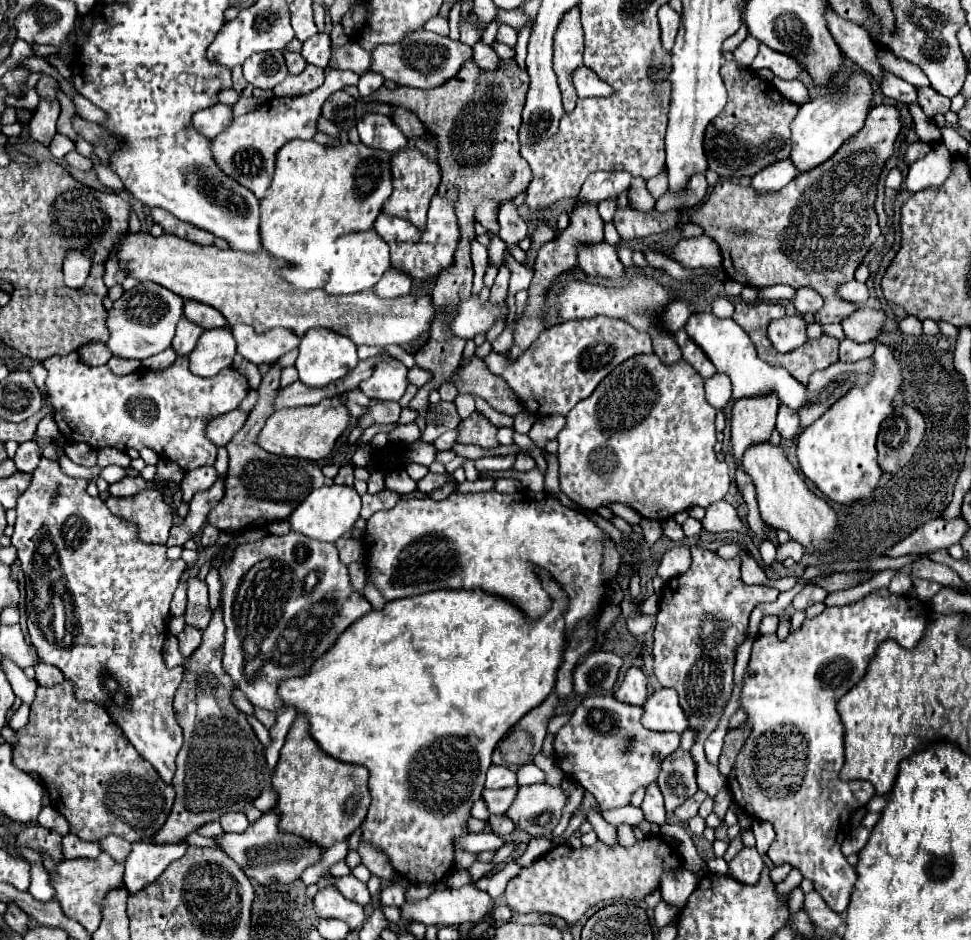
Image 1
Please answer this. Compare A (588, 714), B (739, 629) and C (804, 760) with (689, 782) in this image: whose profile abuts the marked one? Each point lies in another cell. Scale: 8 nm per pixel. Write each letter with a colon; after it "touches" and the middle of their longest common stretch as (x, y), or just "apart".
A: touches (664, 760)
B: touches (696, 769)
C: apart

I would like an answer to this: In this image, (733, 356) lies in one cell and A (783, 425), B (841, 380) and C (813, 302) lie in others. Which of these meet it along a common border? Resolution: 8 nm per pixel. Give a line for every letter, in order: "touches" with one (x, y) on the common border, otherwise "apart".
A: touches (789, 408)
B: touches (805, 405)
C: apart

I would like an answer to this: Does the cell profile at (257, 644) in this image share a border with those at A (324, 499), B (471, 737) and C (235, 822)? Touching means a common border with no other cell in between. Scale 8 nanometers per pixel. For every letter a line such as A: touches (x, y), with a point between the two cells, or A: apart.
A: touches (311, 538)
B: touches (317, 659)
C: apart

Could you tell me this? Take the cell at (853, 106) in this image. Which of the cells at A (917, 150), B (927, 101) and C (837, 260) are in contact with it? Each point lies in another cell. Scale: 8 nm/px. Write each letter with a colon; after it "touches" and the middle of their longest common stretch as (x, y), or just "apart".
A: apart
B: apart
C: touches (840, 146)

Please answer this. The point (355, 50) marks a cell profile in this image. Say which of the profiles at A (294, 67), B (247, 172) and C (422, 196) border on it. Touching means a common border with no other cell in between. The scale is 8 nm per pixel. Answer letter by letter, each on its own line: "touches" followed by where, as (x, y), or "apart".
A: apart
B: touches (345, 69)
C: apart

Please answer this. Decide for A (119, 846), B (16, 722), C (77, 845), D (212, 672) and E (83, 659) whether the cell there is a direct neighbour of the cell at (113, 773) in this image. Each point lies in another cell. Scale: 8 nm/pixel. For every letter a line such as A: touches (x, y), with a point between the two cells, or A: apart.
A: touches (117, 836)
B: touches (28, 719)
C: touches (82, 838)
D: touches (168, 814)
E: touches (120, 731)

